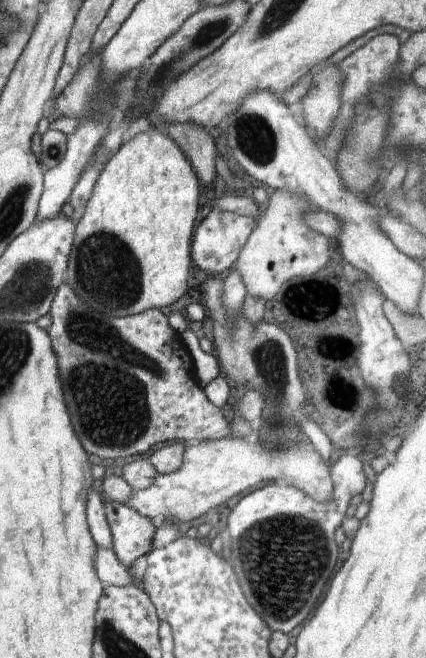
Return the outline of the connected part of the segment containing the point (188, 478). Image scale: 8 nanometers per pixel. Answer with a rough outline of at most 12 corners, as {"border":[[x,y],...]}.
{"border":[[307,442],[187,444],[128,505],[184,524],[230,498],[284,480],[333,499],[330,463]]}

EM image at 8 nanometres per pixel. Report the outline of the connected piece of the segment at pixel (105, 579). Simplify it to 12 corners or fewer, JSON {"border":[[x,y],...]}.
{"border":[[96,549],[96,572],[107,585],[133,579],[113,550]]}

